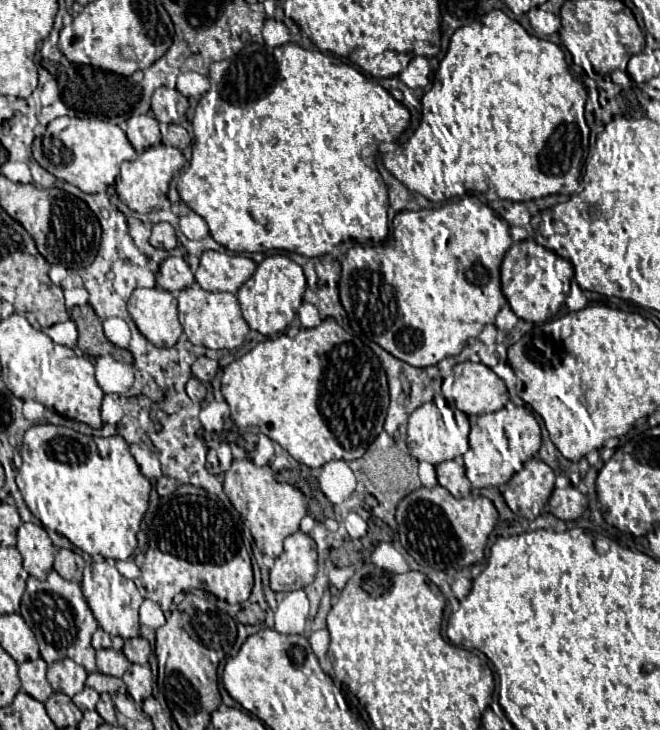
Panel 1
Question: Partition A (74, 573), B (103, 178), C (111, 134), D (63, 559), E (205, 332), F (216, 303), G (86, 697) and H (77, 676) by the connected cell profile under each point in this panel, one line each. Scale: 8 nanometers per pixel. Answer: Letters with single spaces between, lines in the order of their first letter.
A D
B C
E F
G
H

